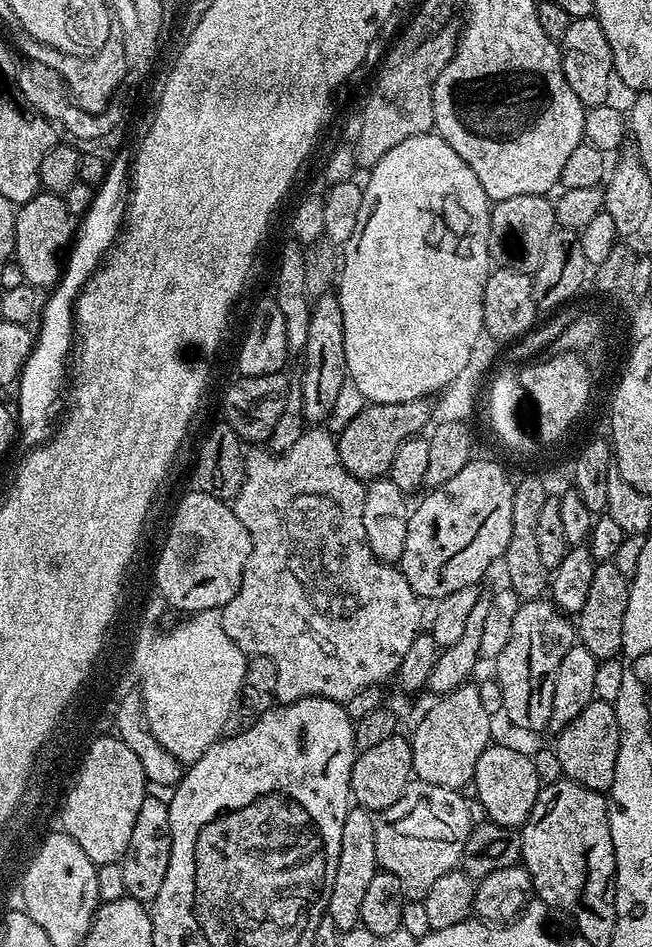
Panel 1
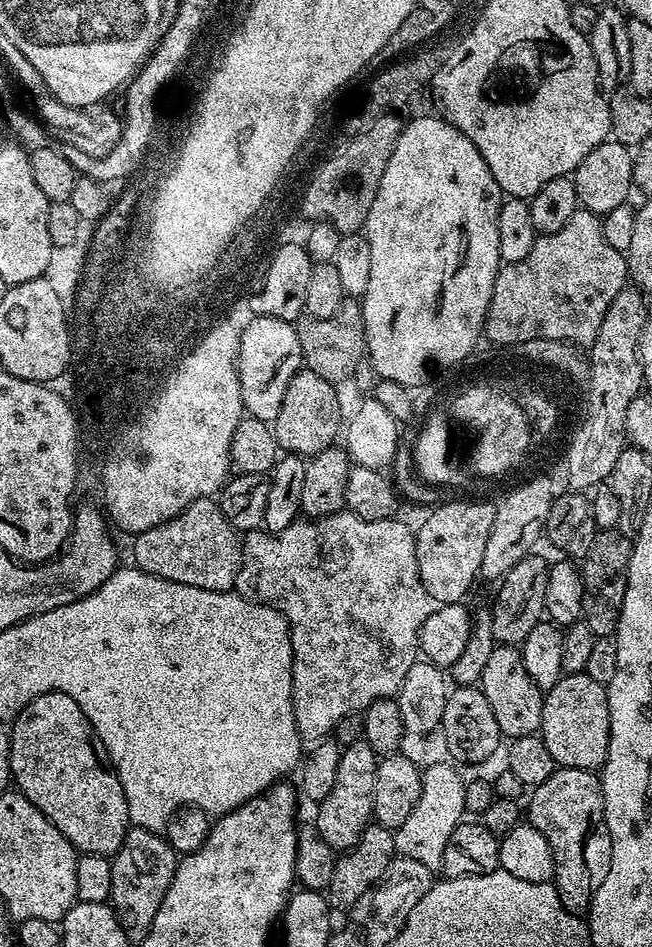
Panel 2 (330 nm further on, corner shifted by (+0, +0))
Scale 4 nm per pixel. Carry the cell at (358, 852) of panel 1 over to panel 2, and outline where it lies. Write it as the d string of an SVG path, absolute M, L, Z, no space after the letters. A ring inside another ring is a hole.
M363 739L347 745L340 753L338 762L338 778L334 781L334 790L319 801L314 827L333 850L352 848L362 838L374 817L374 782L376 781L376 765L378 754Z

